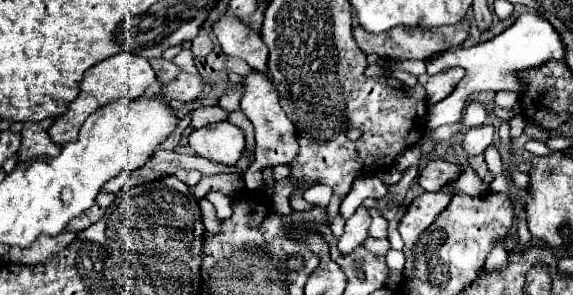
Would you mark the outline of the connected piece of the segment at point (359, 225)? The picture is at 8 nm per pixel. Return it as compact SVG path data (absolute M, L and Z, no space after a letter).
M360 205L356 209L356 213L352 217L346 219L346 225L344 225L344 233L338 241L338 247L342 253L350 253L354 247L362 245L368 237L368 225L370 225L370 211Z

